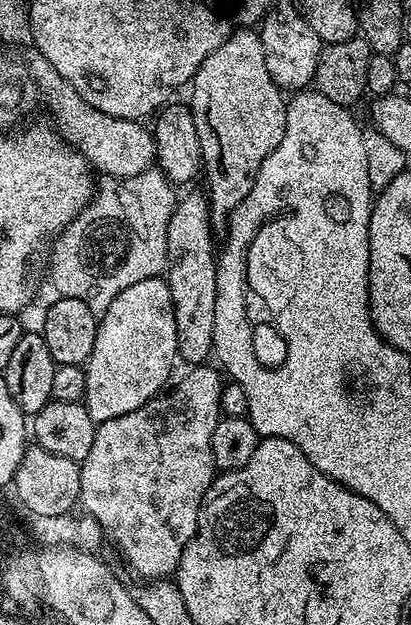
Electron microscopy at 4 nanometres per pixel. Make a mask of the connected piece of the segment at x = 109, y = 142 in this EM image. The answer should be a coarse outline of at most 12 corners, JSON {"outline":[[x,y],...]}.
{"outline":[[43,54],[27,61],[53,128],[98,174],[154,168],[141,121],[91,107]]}

